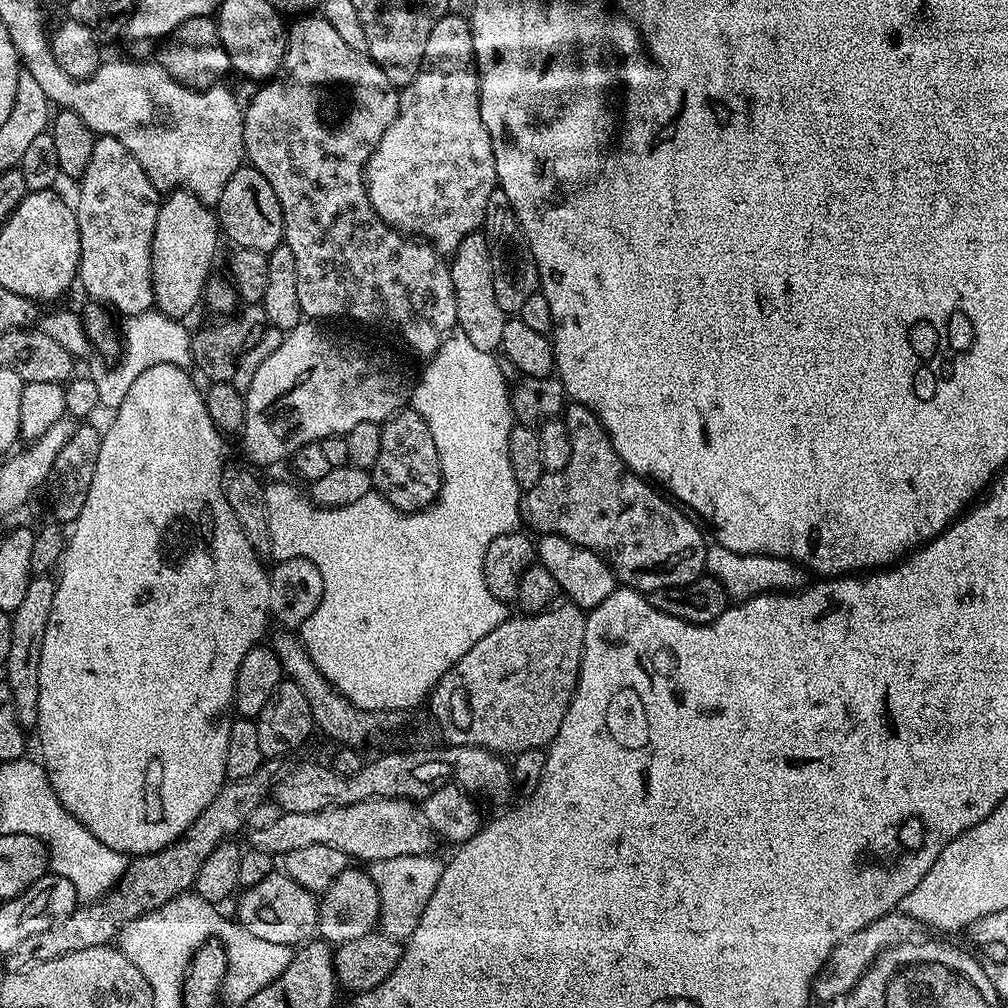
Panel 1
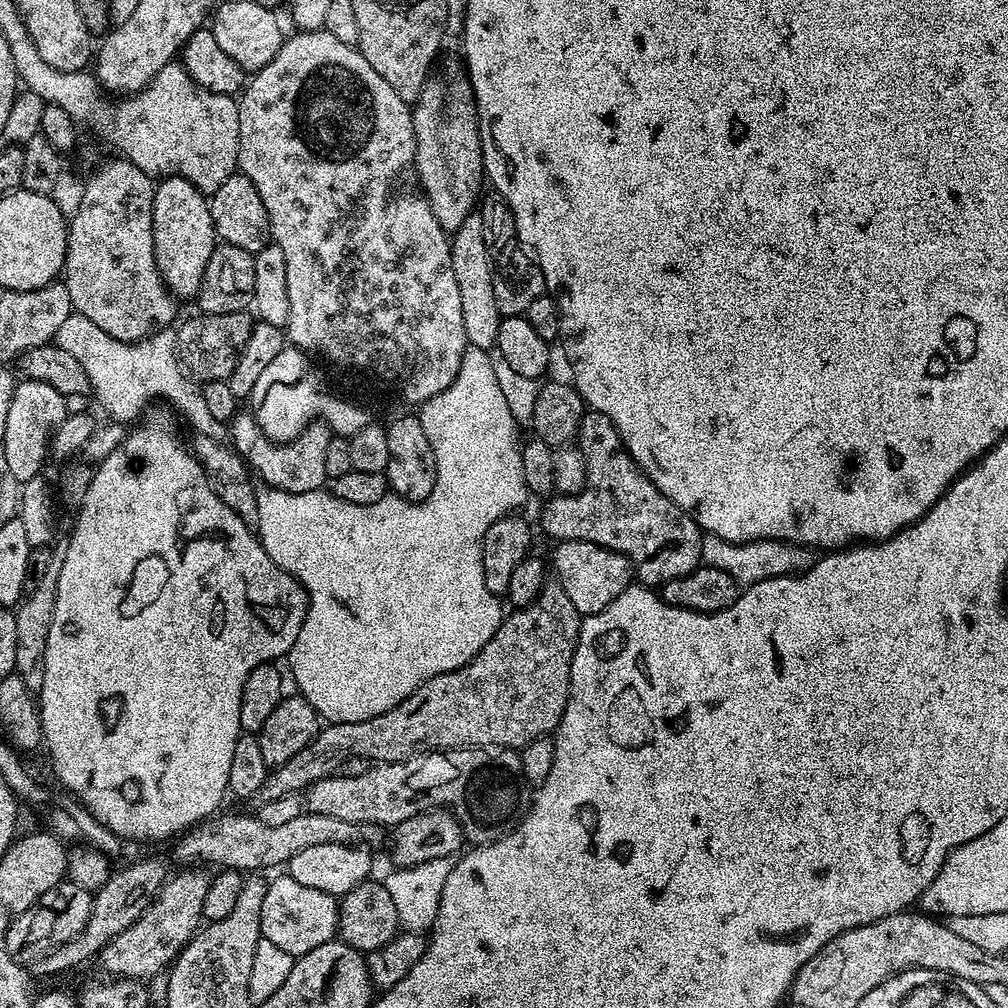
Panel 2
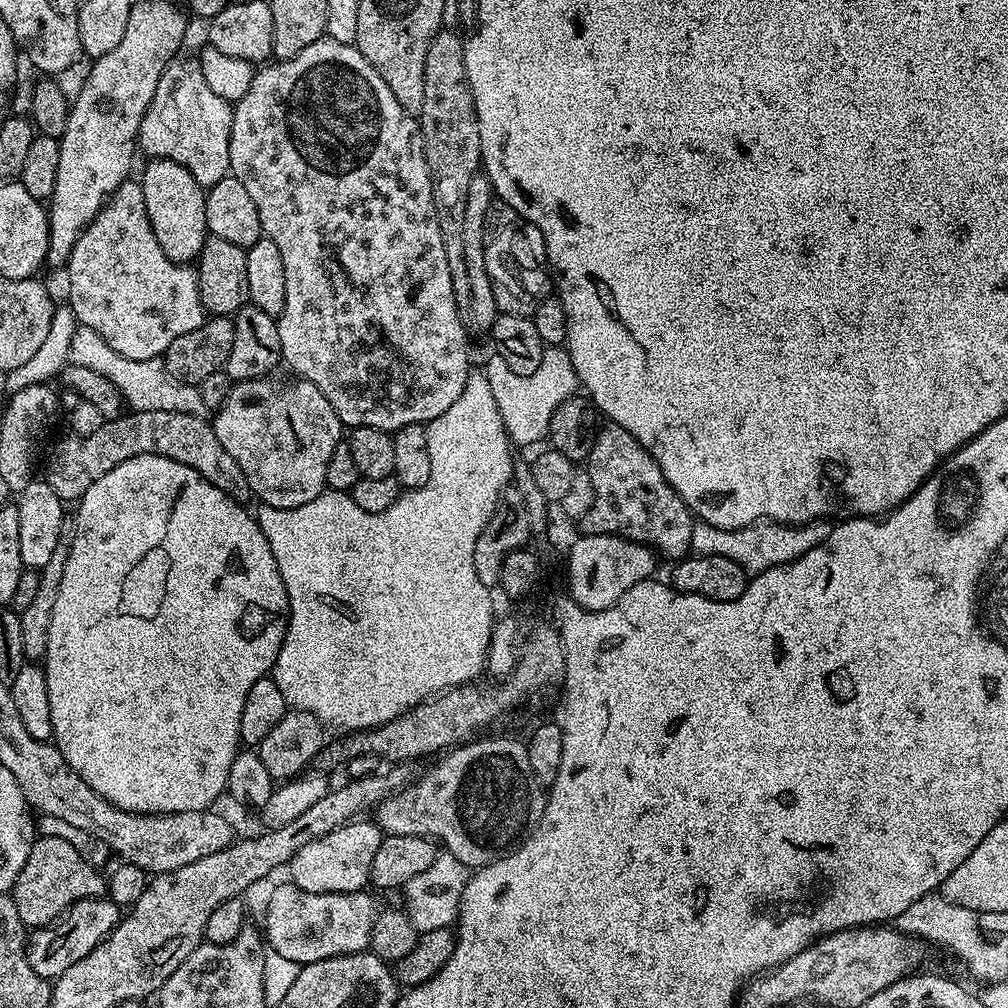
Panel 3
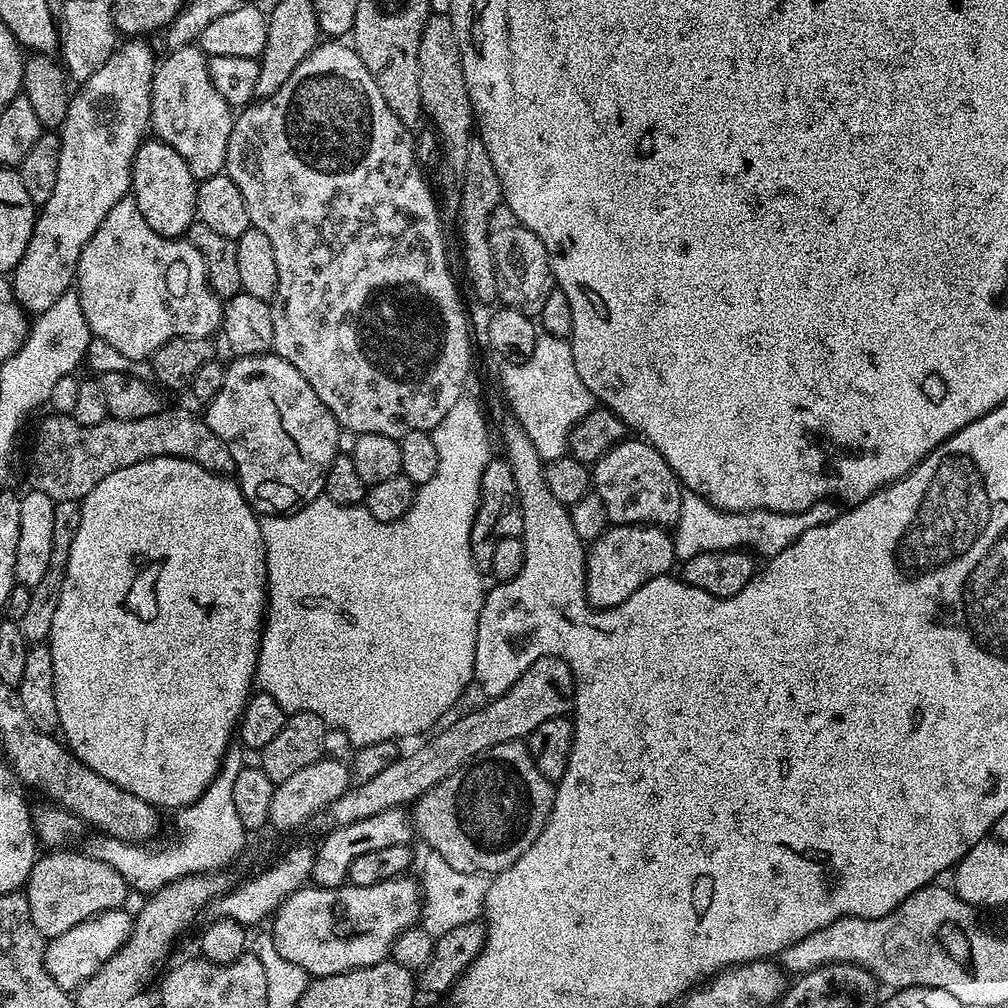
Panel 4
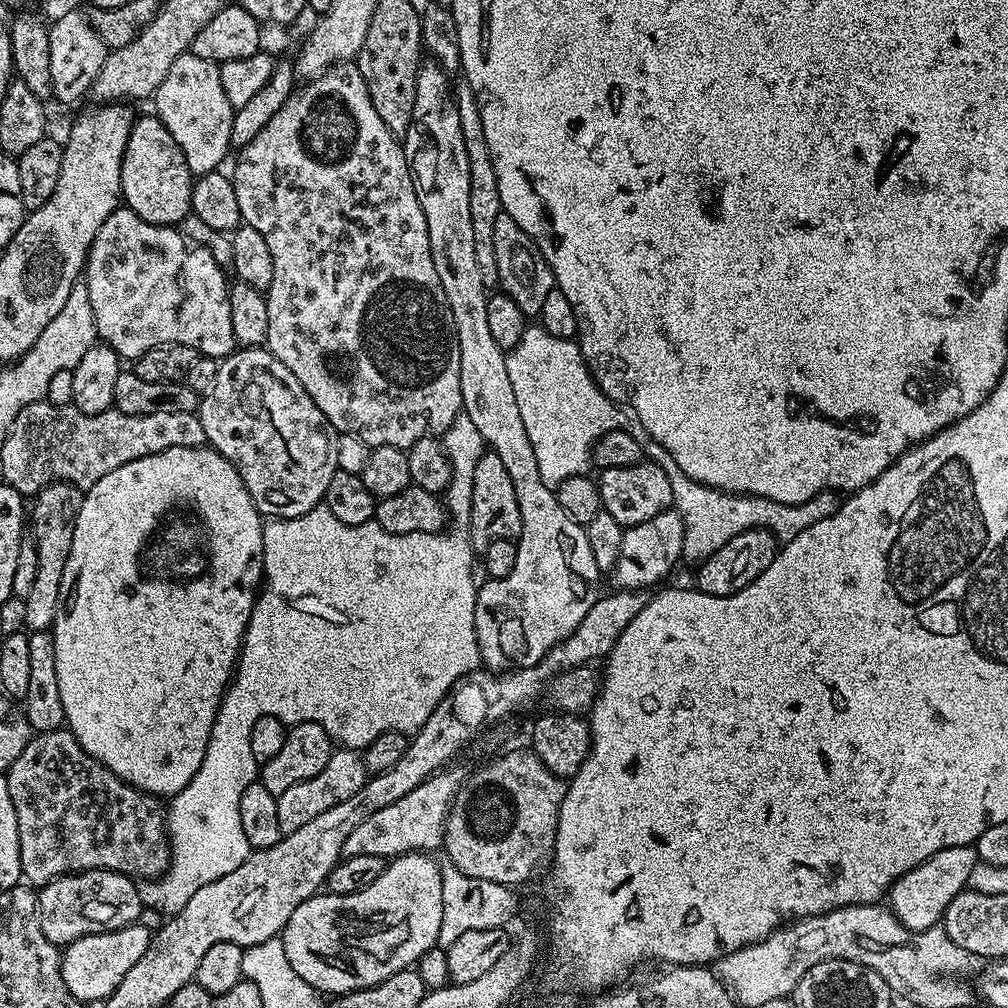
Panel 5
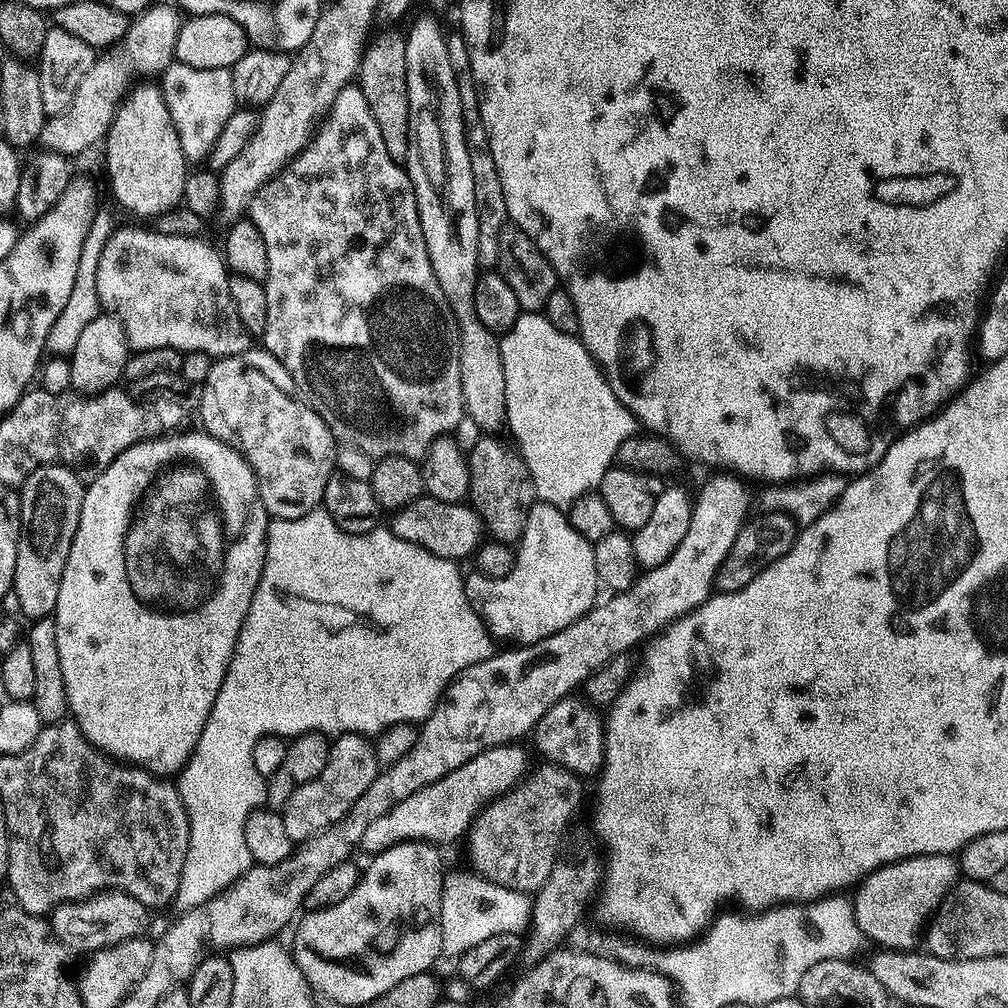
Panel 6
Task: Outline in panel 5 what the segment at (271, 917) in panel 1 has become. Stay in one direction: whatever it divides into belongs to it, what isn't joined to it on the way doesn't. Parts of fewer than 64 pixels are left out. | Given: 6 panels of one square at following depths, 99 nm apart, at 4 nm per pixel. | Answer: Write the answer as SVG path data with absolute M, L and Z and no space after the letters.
M407 852L404 856L395 857L385 867L384 872L378 874L378 882L370 882L370 886L359 888L354 894L346 894L345 896L317 894L311 896L306 902L302 902L302 906L298 906L298 910L294 910L294 914L290 914L290 922L286 922L282 933L286 958L290 958L290 966L294 966L295 972L305 982L310 982L310 986L314 986L317 992L321 994L332 992L331 995L337 997L343 996L346 992L378 986L378 982L386 982L386 978L399 972L409 971L413 966L419 965L422 954L426 954L426 950L437 947L442 930L442 874L439 863L435 859L432 861L432 858L431 855L423 852Z

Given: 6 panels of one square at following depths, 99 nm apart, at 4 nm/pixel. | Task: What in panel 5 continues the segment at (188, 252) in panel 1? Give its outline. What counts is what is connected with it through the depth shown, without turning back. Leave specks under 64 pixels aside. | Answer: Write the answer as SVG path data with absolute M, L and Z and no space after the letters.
M154 114L133 119L130 138L122 158L120 195L123 203L138 218L151 224L178 226L192 211L192 185L194 177L178 150L178 142Z

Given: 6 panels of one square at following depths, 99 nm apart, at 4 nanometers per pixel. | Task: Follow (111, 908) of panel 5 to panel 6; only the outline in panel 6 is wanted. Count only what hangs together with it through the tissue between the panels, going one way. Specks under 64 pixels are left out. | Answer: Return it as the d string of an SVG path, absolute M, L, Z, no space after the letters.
M105 890L88 896L85 900L70 900L59 904L50 913L52 933L73 953L91 954L99 948L109 948L118 942L134 940L145 935L148 928L149 909L138 898L125 892Z

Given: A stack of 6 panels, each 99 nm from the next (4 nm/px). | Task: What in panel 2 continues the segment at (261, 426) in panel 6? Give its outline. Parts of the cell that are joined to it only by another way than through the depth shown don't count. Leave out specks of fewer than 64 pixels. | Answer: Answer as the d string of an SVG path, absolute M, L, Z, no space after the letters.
M237 411L230 421L230 444L244 459L249 469L255 470L269 488L280 488L284 492L319 492L325 487L326 449L330 447L333 431L323 422L314 422L285 444L262 442L262 433L255 415L251 411Z

